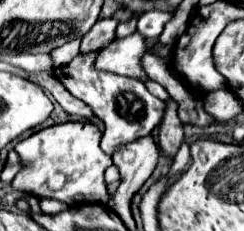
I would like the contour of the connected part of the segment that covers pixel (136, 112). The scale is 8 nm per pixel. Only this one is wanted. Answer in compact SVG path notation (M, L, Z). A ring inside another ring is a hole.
M93 52L79 54L73 58L67 66L57 68L55 76L61 80L61 84L79 100L83 100L93 114L105 122L105 132L101 138L101 150L109 156L115 154L115 150L127 142L133 142L137 138L149 136L163 118L165 102L153 96L141 80L111 74L111 72L99 72L93 66Z

